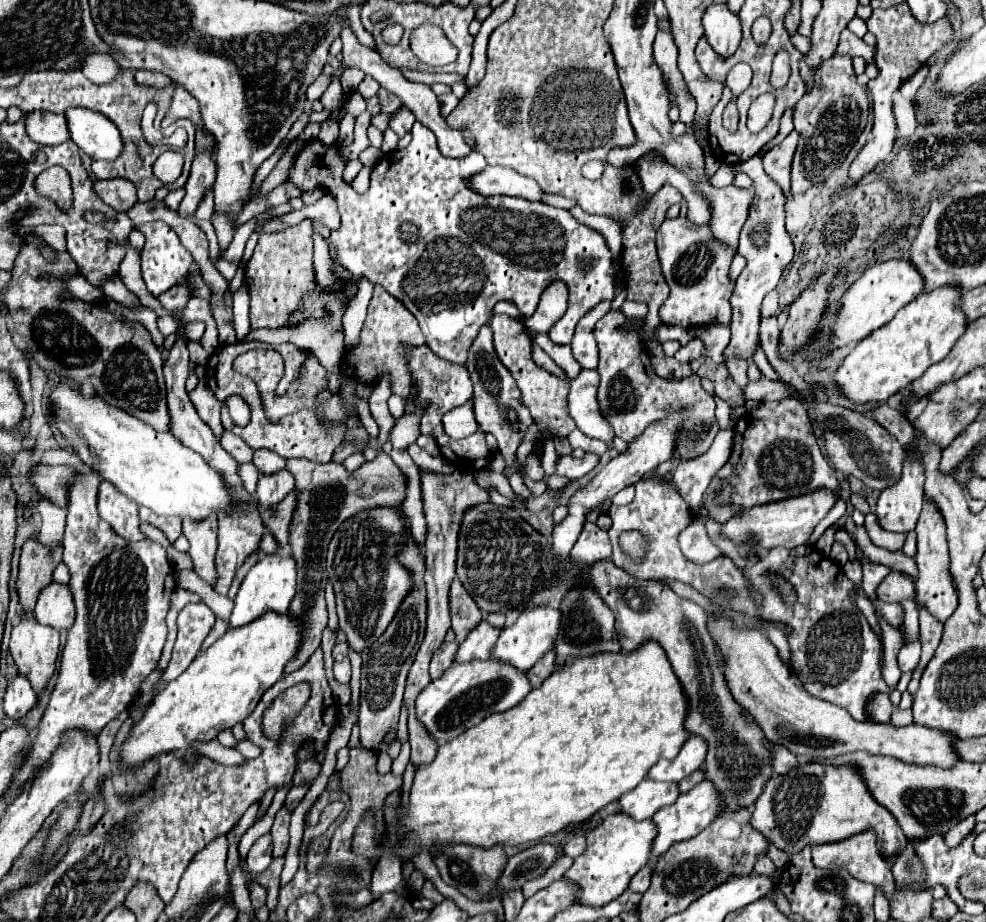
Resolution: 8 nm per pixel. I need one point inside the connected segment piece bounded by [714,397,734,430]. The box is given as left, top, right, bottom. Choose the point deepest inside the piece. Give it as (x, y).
(723, 411)

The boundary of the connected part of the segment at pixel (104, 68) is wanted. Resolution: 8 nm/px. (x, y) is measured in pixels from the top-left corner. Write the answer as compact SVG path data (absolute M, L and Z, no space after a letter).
M92 55L86 57L82 63L82 73L96 85L104 85L104 83L112 83L116 79L116 75L120 73L120 65L114 65L114 59L108 55Z

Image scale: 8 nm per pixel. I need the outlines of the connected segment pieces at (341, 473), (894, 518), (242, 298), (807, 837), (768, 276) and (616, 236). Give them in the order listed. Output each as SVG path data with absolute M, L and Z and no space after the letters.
M384 375L374 389L372 386L356 383L358 396L365 401L369 400L370 412L380 429L376 438L376 446L380 449L376 461L362 465L356 473L348 473L344 465L334 463L334 461L328 465L316 465L312 461L300 461L300 459L288 461L288 471L292 473L296 481L294 491L298 493L298 503L296 503L296 509L290 521L290 549L292 549L292 559L296 561L298 587L290 603L288 615L300 623L302 639L300 639L296 657L288 661L288 665L284 667L284 675L300 669L310 659L310 655L320 647L320 637L328 621L326 601L324 601L324 589L328 583L326 551L328 551L328 543L332 535L336 533L338 525L344 523L354 513L358 513L360 509L370 509L370 507L380 507L380 505L400 507L406 499L406 477L382 450L382 445L389 439L390 431L395 425L395 420L387 407L387 401L392 395L389 378L389 375Z
M908 451L904 473L892 489L884 489L876 503L878 525L894 533L914 531L924 503L924 467Z
M242 285L233 295L232 302L234 329L236 329L236 339L238 341L244 341L244 337L250 333L249 305L248 289L246 289L246 285Z
M804 763L796 771L790 771L790 775L772 777L772 781L768 781L768 785L764 787L764 793L760 795L760 801L756 801L752 813L752 827L758 829L774 847L786 851L788 855L802 851L806 845L814 847L824 843L836 843L856 833L868 831L872 827L872 831L878 833L878 847L882 849L884 855L888 855L888 859L892 859L894 881L900 887L910 885L914 889L920 889L918 883L920 877L924 877L924 869L920 869L922 861L918 859L918 855L906 855L908 851L912 851L912 847L908 845L908 839L902 833L900 825L896 825L896 819L882 805L876 805L872 797L868 797L868 789L864 789L864 783L860 781L860 777L856 777L856 773L852 773L852 769L844 769L844 767L836 769L820 763Z
M758 169L758 199L756 199L756 209L752 209L752 217L744 223L744 229L740 233L740 245L738 253L746 257L748 265L736 279L736 289L730 299L732 303L732 339L730 345L724 351L724 357L742 357L742 359L752 359L756 341L758 341L758 325L760 325L760 307L762 299L766 297L768 291L772 291L780 277L784 267L792 261L794 255L794 245L790 235L784 229L784 193L782 189L762 171Z
M574 207L570 209L570 213L584 225L596 229L598 233L604 235L604 239L608 241L608 247L612 249L612 255L614 259L620 257L620 251L622 251L622 223L614 217L606 217L606 215L592 215L592 213L586 213L582 207Z

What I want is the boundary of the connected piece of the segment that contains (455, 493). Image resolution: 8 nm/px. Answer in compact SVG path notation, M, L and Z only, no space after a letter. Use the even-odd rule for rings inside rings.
M424 471L422 473L422 501L424 501L424 513L426 513L426 521L428 521L428 537L426 537L426 599L428 599L428 627L426 627L426 637L424 643L416 655L414 665L410 667L408 673L408 681L406 681L406 693L404 693L404 701L408 705L408 729L410 729L410 745L412 745L412 761L414 765L420 763L428 763L432 761L438 745L436 741L432 741L432 737L428 737L428 733L424 733L424 729L420 729L420 723L416 721L416 717L412 717L412 705L414 705L414 697L430 683L430 675L428 675L428 663L432 653L442 645L446 631L450 629L450 613L448 613L448 585L456 573L456 549L458 549L458 533L460 533L460 523L464 513L470 507L476 507L480 503L488 503L490 495L480 489L474 483L472 473L464 473L464 471L454 471L452 475L440 475L440 473L432 473L432 471Z

